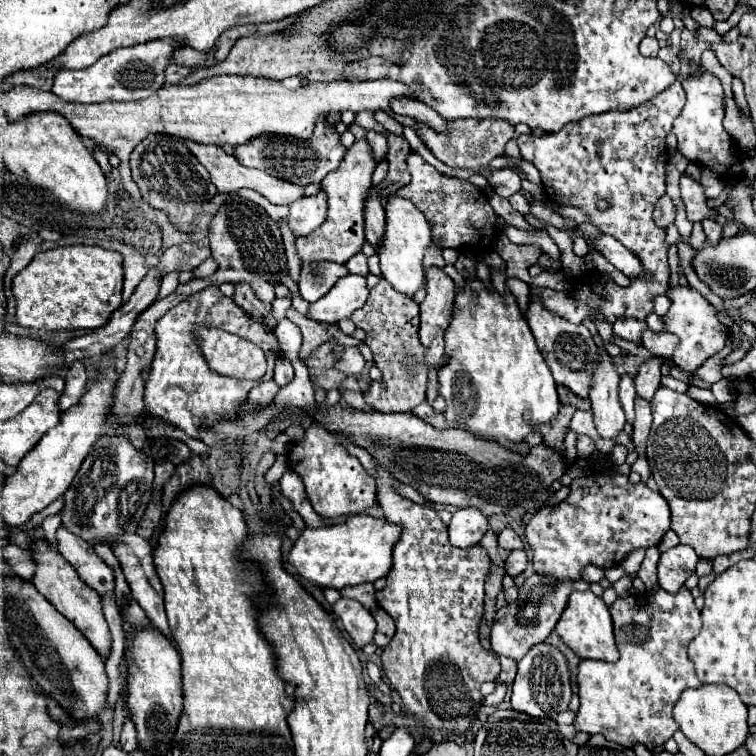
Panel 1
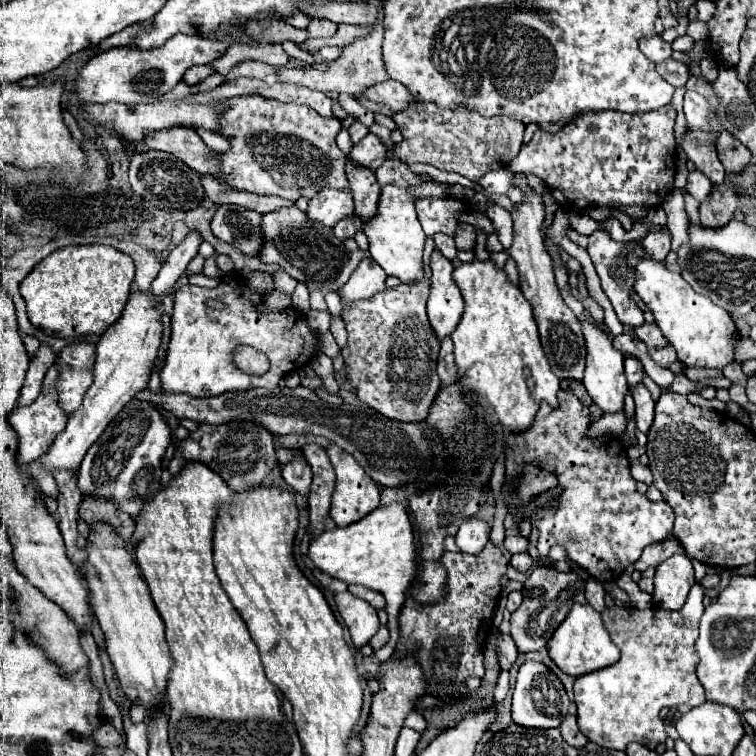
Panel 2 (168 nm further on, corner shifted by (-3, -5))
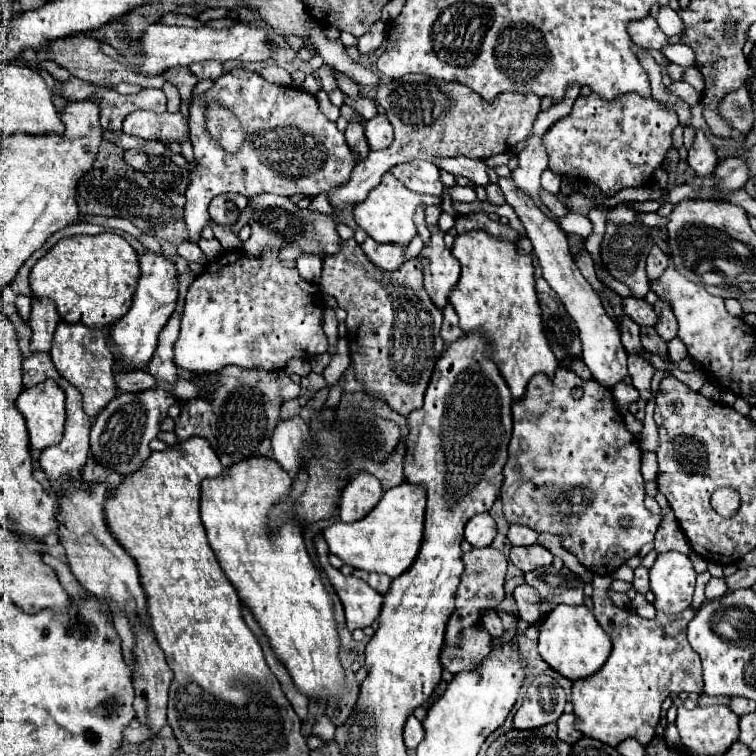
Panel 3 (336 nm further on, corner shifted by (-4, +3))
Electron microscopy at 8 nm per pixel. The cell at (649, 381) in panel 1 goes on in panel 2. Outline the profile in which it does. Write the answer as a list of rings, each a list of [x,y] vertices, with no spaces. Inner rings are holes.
[[[666,346],[664,350],[648,350],[652,360],[656,360],[660,366],[668,366],[672,362],[676,362],[676,350],[672,346]]]

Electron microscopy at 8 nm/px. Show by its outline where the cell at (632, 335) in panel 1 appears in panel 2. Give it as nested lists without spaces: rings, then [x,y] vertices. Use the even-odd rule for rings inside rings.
[[[596,230],[588,240],[590,240],[588,254],[590,254],[590,258],[592,258],[594,266],[596,266],[596,272],[598,272],[600,280],[602,280],[602,290],[610,298],[620,322],[630,326],[630,328],[642,326],[644,324],[644,312],[630,298],[630,294],[634,290],[634,264],[640,262],[640,256],[634,250],[630,250],[630,244],[638,244],[638,242],[636,240],[634,242],[616,242],[616,240],[610,238],[610,234],[606,230]]]

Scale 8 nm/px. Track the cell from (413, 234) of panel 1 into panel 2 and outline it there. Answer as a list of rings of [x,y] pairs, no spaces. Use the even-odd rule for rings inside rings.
[[[384,186],[378,200],[376,216],[362,224],[362,232],[366,234],[372,258],[384,268],[388,276],[400,278],[400,282],[414,282],[422,278],[422,250],[426,234],[416,218],[414,210],[416,198],[398,186]]]

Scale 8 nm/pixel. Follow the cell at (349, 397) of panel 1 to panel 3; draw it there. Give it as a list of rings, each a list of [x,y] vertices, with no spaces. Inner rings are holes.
[[[227,366],[219,374],[197,376],[195,380],[205,380],[209,384],[209,394],[181,404],[181,416],[175,420],[177,440],[185,442],[193,436],[207,438],[225,468],[253,456],[271,454],[271,436],[279,422],[281,404],[301,396],[301,386],[295,384],[283,370],[263,372]]]

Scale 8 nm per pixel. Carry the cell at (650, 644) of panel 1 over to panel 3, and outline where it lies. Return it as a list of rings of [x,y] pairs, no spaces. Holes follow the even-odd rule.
[[[593,576],[593,614],[597,622],[603,626],[603,630],[611,636],[613,640],[613,650],[607,662],[591,676],[575,680],[573,682],[573,696],[571,702],[575,706],[575,728],[581,730],[581,734],[595,738],[599,742],[619,746],[625,738],[633,736],[637,738],[643,746],[647,746],[653,736],[655,728],[659,724],[659,714],[661,714],[661,704],[663,700],[673,694],[673,692],[703,692],[703,678],[701,678],[701,658],[699,654],[689,646],[685,628],[687,622],[695,616],[695,608],[689,606],[687,610],[679,614],[665,614],[657,612],[655,618],[645,620],[639,614],[635,614],[629,608],[619,608],[611,602],[609,598],[609,587],[613,579],[610,576]]]

